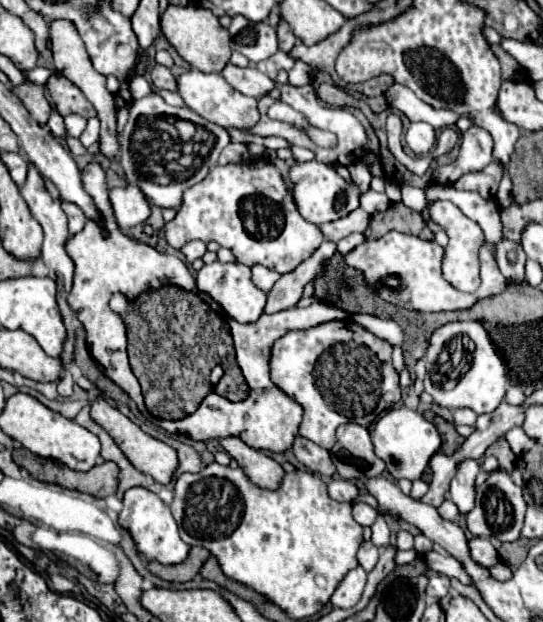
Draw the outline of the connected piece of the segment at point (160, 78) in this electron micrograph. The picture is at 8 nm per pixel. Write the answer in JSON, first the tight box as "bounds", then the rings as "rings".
{"bounds":[150,65,178,91],"rings":[[[154,65],[150,71],[152,77],[152,85],[156,89],[168,89],[168,91],[178,91],[178,83],[174,79],[174,75],[170,73],[170,69],[166,69],[164,65]]]}

